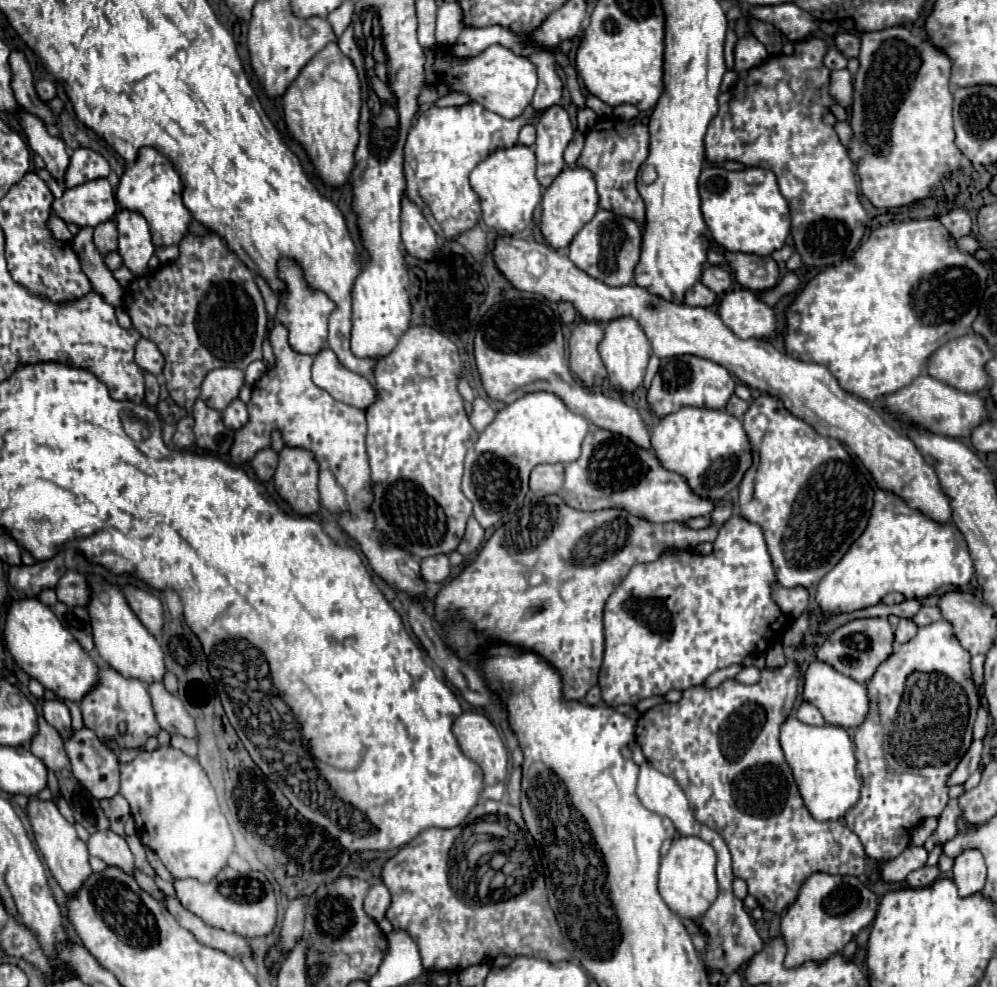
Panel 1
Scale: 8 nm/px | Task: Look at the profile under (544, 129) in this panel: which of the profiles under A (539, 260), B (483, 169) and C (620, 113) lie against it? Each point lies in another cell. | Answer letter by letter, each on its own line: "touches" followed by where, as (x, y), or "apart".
A: apart
B: touches (536, 166)
C: apart

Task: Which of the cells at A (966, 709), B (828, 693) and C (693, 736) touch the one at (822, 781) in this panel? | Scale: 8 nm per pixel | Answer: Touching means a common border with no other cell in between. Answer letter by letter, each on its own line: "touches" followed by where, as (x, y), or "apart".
A: touches (858, 775)
B: touches (836, 725)
C: touches (793, 777)

